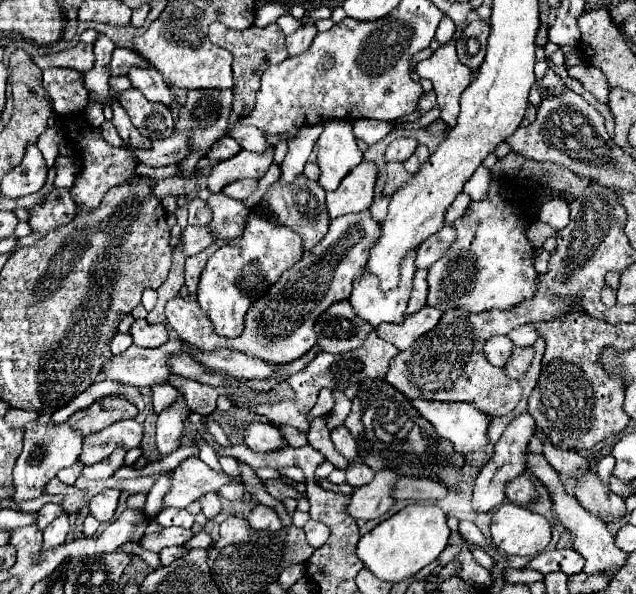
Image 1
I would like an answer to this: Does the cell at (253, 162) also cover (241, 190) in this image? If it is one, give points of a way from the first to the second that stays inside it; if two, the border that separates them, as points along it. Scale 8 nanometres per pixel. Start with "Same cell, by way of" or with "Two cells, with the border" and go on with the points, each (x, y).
Two cells, with the border (221, 192), (222, 186), (228, 185), (230, 182), (235, 182), (244, 178), (260, 178)

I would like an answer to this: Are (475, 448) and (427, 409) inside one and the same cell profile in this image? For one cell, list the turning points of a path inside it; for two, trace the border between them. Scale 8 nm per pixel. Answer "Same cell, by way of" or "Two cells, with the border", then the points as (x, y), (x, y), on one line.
Same cell, by way of (452, 427)

